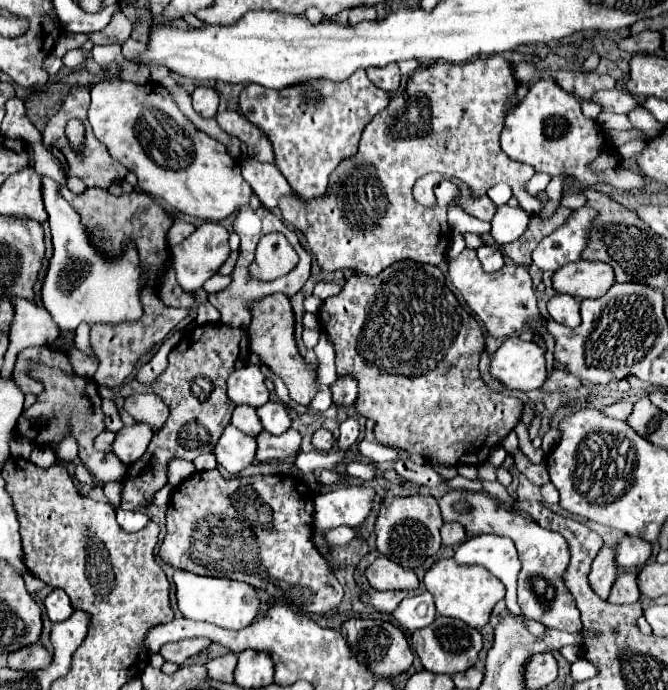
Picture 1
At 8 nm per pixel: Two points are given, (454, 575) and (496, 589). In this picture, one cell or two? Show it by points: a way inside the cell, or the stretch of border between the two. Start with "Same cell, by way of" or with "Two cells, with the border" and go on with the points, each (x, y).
Same cell, by way of (495, 589)

